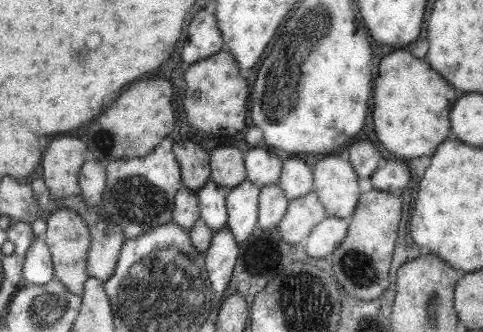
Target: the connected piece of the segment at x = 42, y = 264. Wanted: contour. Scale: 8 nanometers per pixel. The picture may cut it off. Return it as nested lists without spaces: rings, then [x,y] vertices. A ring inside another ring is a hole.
[[[36,237],[27,249],[26,260],[23,263],[23,278],[26,284],[39,286],[55,278],[52,257],[42,237]]]

